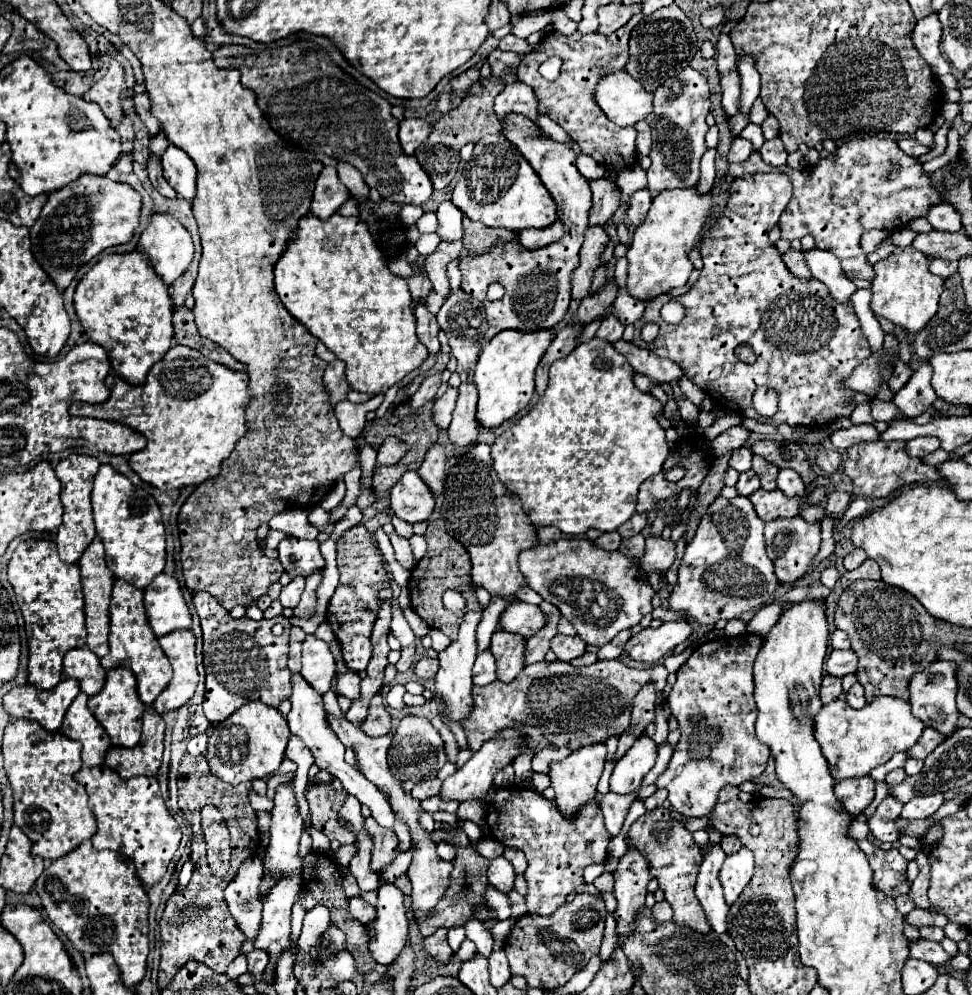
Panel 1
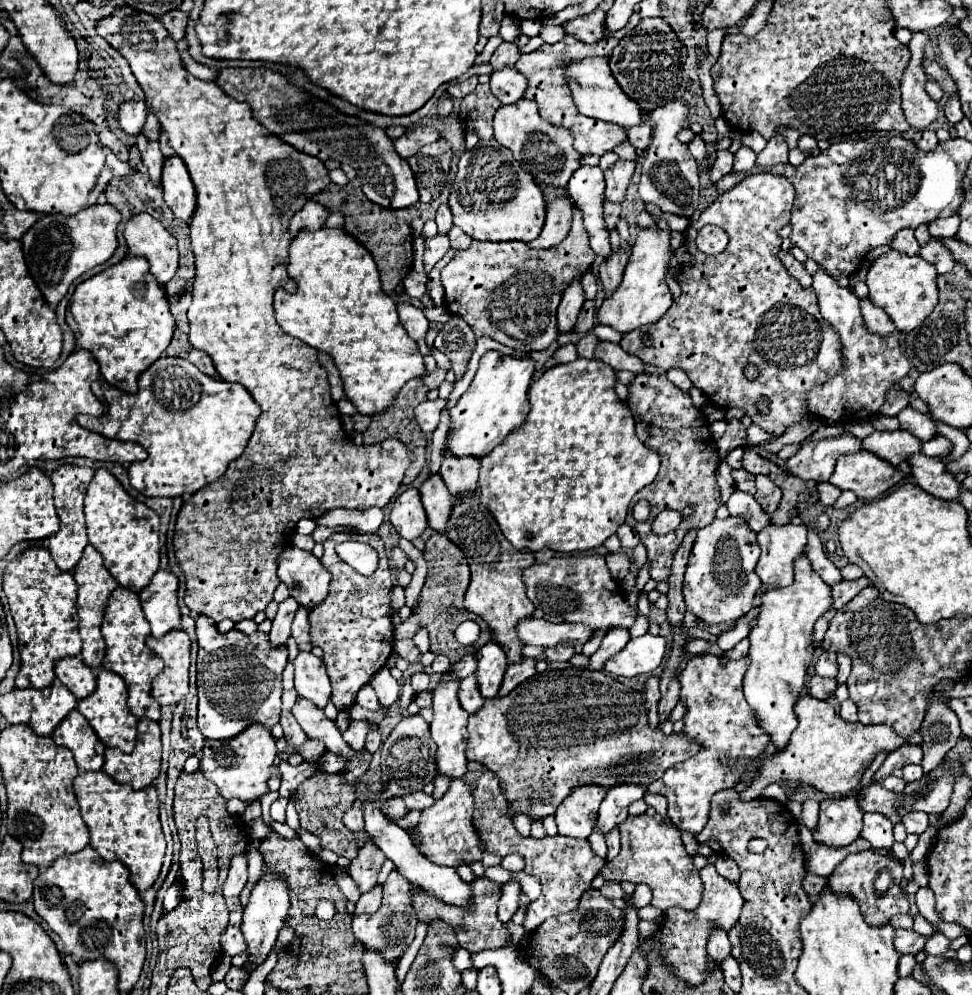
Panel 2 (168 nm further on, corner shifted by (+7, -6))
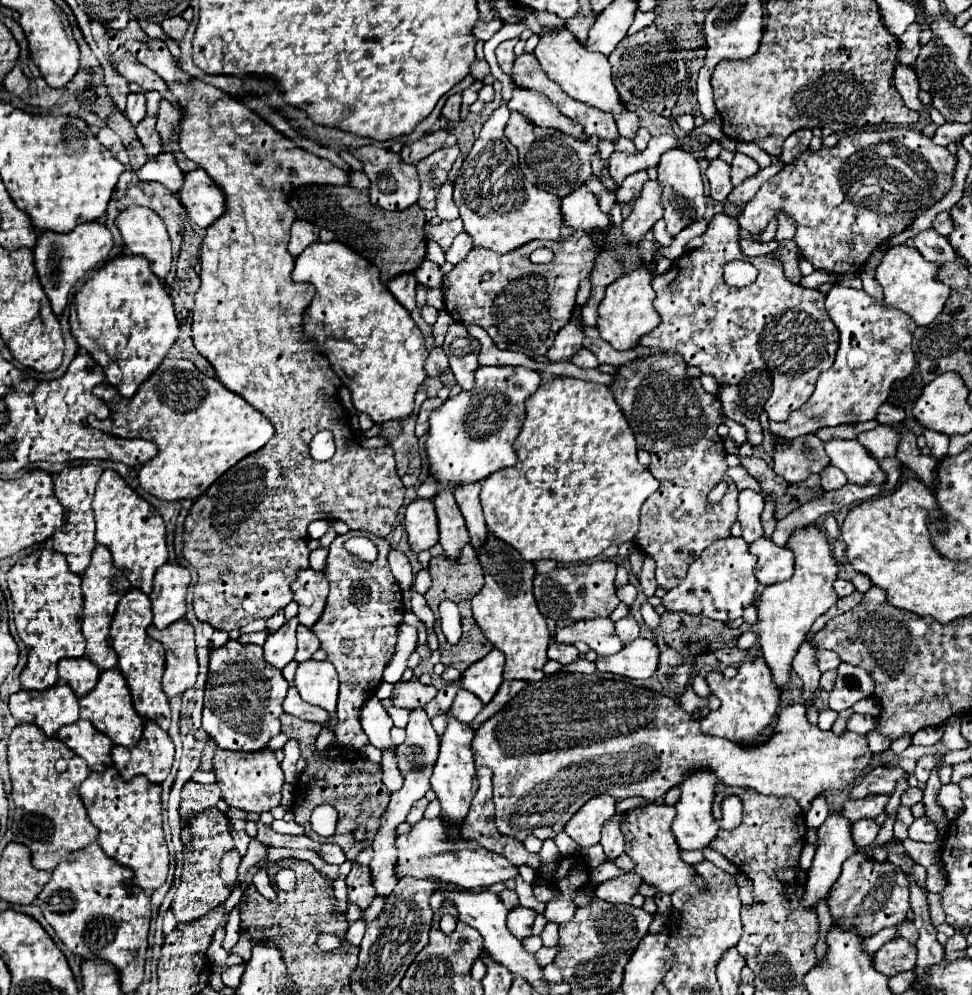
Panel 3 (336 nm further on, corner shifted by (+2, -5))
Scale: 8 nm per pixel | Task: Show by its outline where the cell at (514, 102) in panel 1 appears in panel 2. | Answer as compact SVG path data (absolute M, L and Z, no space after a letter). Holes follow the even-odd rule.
M520 99L512 105L500 105L492 127L494 139L514 153L514 159L534 177L536 183L554 183L558 187L566 187L570 175L580 167L578 159L582 155L574 151L570 133L566 133L566 129L556 129L554 125L544 123L534 101Z

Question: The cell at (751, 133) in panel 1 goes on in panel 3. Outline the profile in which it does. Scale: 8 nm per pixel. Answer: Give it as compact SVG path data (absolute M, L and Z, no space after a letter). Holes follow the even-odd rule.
M737 152L735 158L733 158L733 164L731 164L731 182L733 182L733 186L739 186L741 182L745 182L757 170L759 170L759 166L753 158Z

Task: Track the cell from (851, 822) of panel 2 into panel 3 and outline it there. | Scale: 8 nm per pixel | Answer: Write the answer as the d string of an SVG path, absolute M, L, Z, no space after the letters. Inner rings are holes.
M833 814L829 816L823 826L817 830L819 836L819 846L817 846L817 854L813 858L813 864L807 872L807 882L805 882L805 894L801 896L801 904L803 908L815 908L819 902L829 898L829 890L831 886L837 882L839 874L841 874L841 866L843 862L853 856L857 852L855 844L851 844L851 822L843 820L843 816Z

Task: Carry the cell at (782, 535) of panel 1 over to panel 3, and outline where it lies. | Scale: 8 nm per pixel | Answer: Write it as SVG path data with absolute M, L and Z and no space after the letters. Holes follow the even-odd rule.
M755 540L749 546L751 554L757 556L757 580L763 586L775 584L779 580L789 580L793 576L793 552L773 544L771 540Z

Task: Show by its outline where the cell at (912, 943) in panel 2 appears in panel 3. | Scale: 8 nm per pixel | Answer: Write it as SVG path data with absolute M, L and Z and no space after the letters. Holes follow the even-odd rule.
M895 938L887 944L883 944L875 954L873 954L873 968L887 978L907 972L915 968L915 958L917 958L917 948L909 944L905 938Z

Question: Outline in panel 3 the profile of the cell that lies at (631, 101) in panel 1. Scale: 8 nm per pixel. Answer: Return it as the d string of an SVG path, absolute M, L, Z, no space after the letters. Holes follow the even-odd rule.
M551 28L545 34L539 34L539 44L535 46L533 54L539 60L543 72L553 82L557 82L563 88L563 92L569 94L571 98L611 114L619 114L625 110L625 104L619 100L611 80L609 60L605 56L599 56L597 52L587 52L583 44L577 42L575 36L571 36L571 32L567 32L567 28L559 28L559 30Z

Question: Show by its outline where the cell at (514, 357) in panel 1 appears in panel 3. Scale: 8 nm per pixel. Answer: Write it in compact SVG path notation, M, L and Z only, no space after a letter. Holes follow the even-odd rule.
M479 366L475 372L475 388L463 390L455 398L449 398L439 410L429 416L429 436L425 442L425 452L429 460L429 474L439 482L445 490L447 486L455 490L457 486L465 486L471 482L485 480L487 476L511 468L517 462L517 454L513 450L513 442L521 432L525 420L525 400L535 392L541 384L541 378L535 370L523 366Z

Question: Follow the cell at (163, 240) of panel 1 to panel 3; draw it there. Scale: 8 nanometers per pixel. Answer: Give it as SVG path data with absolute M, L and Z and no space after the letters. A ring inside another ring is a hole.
M127 206L115 218L123 244L131 254L145 256L151 262L151 272L165 278L171 268L171 242L163 220L143 206Z

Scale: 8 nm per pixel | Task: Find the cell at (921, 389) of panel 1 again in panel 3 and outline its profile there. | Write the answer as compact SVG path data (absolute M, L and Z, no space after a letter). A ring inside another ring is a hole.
M923 430L923 436L927 440L927 446L931 448L931 456L935 460L941 460L947 456L947 448L949 448L949 436L943 436L939 432L925 432Z

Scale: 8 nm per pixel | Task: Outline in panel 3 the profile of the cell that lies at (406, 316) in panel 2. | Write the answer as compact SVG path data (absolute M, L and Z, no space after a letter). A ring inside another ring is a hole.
M403 274L403 276L395 276L391 278L391 282L387 282L389 292L395 296L395 300L405 306L409 312L415 308L415 288L417 288L417 280L413 274Z

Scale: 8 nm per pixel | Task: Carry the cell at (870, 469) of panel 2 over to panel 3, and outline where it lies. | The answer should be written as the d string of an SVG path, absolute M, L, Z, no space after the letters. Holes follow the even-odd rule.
M829 440L825 442L825 450L827 450L827 456L831 458L831 464L841 468L847 476L849 482L853 484L883 484L887 480L885 472L879 468L877 460L873 456L867 456L867 450L857 442L857 440Z

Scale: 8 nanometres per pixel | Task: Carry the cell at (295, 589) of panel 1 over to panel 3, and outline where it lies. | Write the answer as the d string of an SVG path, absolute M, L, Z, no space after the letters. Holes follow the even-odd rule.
M297 618L287 622L279 632L271 634L263 646L265 660L277 670L283 670L295 656L295 628Z

